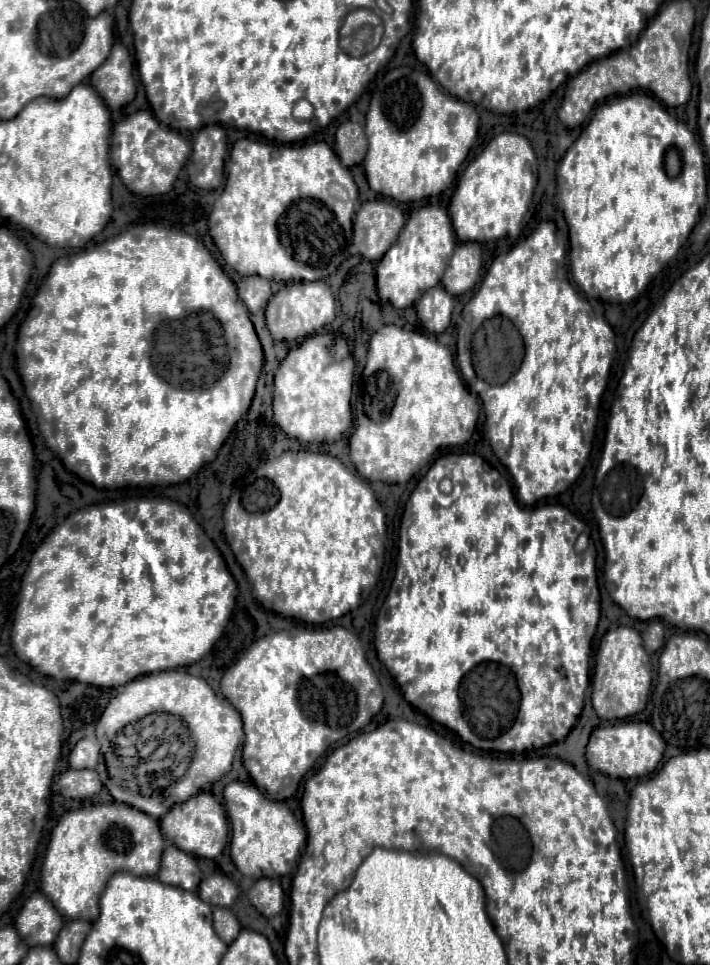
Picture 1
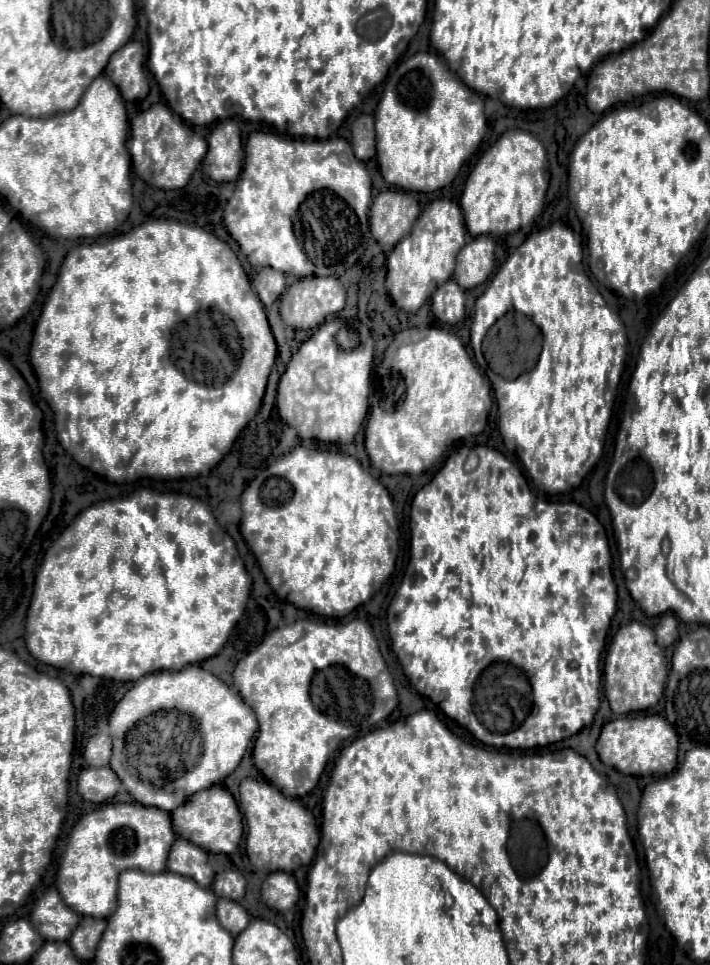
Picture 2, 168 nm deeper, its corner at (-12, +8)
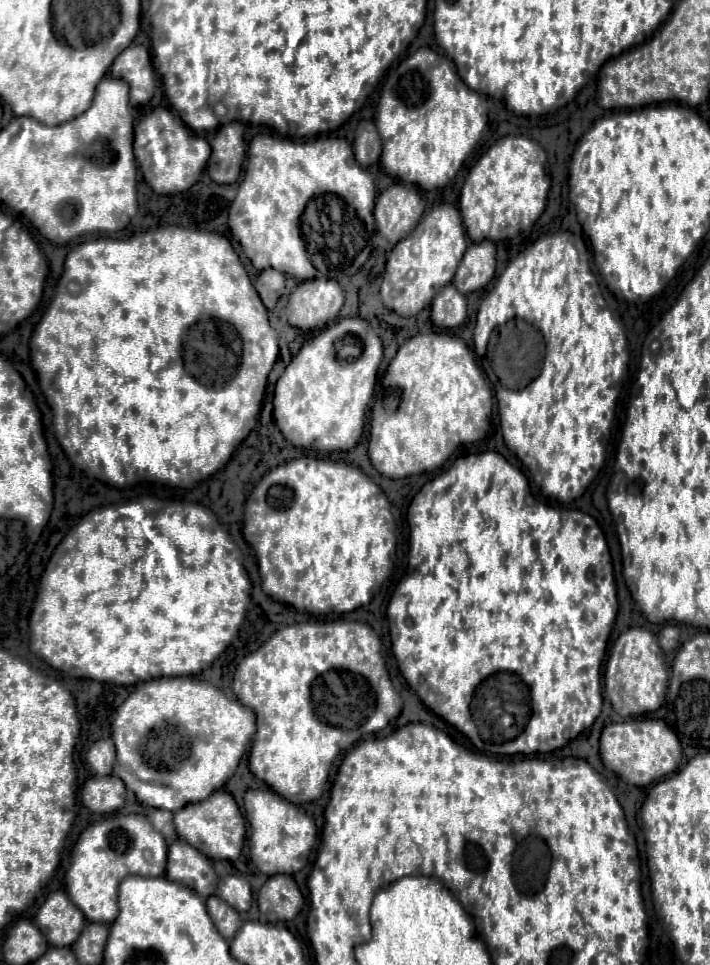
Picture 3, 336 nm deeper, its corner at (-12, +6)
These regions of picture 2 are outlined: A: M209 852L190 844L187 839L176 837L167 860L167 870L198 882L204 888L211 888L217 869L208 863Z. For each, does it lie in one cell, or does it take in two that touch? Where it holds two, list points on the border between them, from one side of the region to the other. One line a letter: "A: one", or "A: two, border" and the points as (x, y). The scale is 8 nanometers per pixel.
A: one

